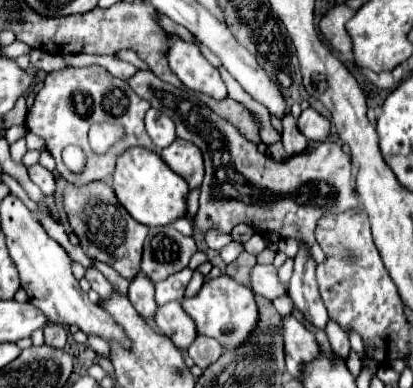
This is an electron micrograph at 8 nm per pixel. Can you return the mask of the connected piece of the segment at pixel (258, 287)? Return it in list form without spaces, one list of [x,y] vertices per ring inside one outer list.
[[[255,265],[249,271],[249,283],[257,295],[267,299],[281,297],[287,291],[287,287],[277,279],[277,269],[273,265]]]

